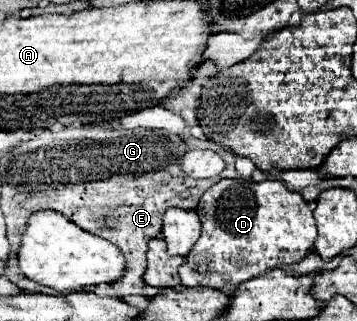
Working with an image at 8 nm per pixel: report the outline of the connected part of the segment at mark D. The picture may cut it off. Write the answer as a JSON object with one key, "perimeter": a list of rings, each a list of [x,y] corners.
{"perimeter":[[[222,179],[214,183],[200,199],[196,213],[202,221],[202,237],[186,255],[186,263],[180,267],[180,281],[184,287],[212,287],[224,291],[230,285],[240,285],[248,279],[260,277],[270,269],[292,265],[302,261],[316,241],[316,219],[308,201],[298,191],[290,191],[280,181],[240,181]]]}

